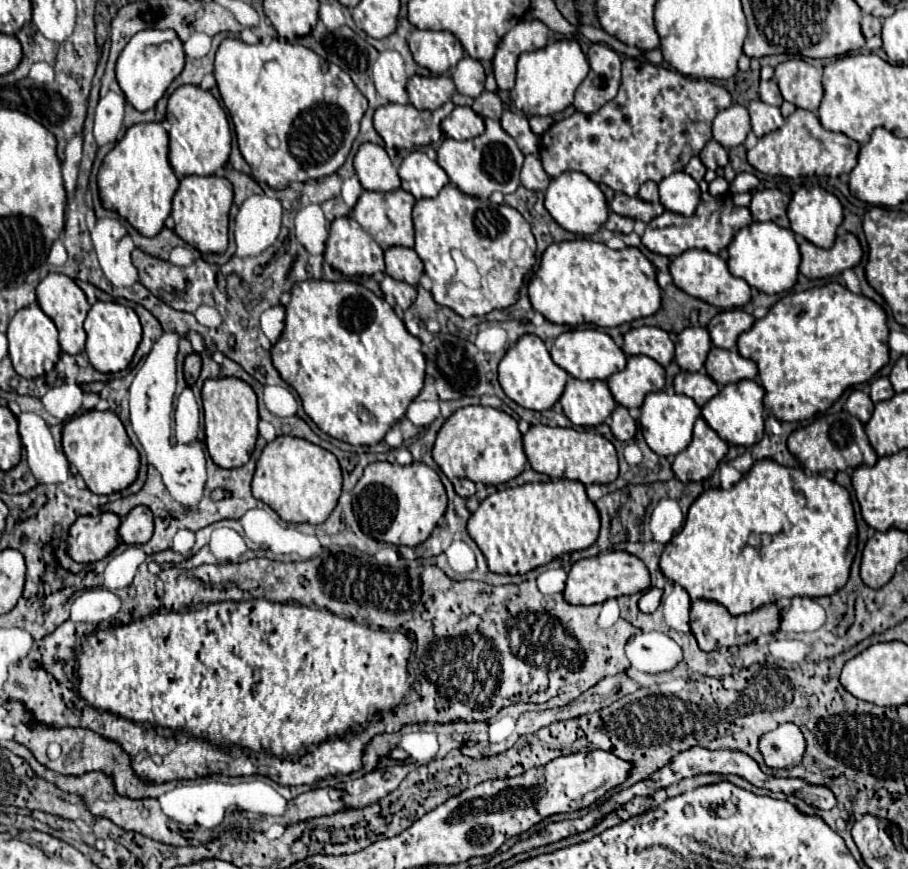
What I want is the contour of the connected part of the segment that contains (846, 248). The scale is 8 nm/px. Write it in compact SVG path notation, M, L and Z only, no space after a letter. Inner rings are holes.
M841 231L835 239L835 245L829 249L815 247L807 239L797 237L801 251L799 273L807 279L823 279L831 275L839 275L843 269L855 267L861 261L861 245L853 233Z

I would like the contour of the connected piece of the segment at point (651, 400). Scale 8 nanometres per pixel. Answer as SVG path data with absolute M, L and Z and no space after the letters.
M657 391L657 393L649 393L641 405L641 429L643 429L643 437L647 441L647 445L657 453L657 455L677 455L681 453L689 443L691 443L691 431L693 431L693 423L695 419L701 415L701 409L695 405L693 399L689 399L687 395L667 395L665 391Z

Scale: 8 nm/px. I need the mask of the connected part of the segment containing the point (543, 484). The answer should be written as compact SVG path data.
M539 481L499 489L485 497L471 515L467 531L485 555L489 571L521 575L565 553L593 545L599 533L599 513L579 481Z

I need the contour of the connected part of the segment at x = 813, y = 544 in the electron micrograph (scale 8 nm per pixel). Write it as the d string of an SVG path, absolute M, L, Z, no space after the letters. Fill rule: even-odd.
M761 459L751 467L749 473L743 475L743 479L737 485L733 485L733 489L729 489L729 491L709 489L693 501L693 505L689 507L683 529L679 533L675 533L673 539L669 541L669 545L665 547L659 567L661 567L663 575L667 579L679 583L691 595L691 599L715 601L715 603L721 603L723 607L727 607L731 615L741 615L741 613L751 613L765 603L775 603L783 597L791 599L791 597L797 597L797 595L807 595L807 597L833 595L837 589L841 589L847 583L849 569L851 569L855 553L857 553L857 525L855 525L853 505L851 505L851 499L849 499L849 493L845 491L845 487L841 489L839 483L829 481L821 475L805 475L805 471L773 463L773 459Z

